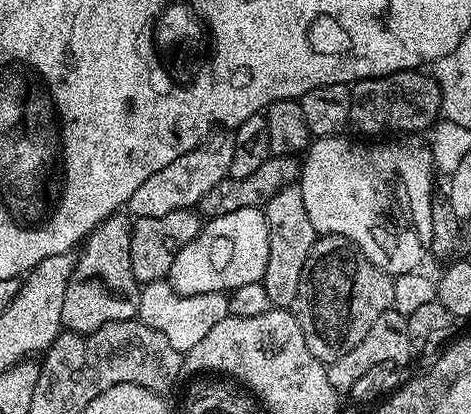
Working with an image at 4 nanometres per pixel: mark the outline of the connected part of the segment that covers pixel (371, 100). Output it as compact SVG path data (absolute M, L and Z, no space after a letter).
M422 69L398 70L380 78L363 78L351 86L349 104L350 125L356 126L363 136L387 136L390 130L411 136L414 130L430 131L441 114L439 84L430 73Z

